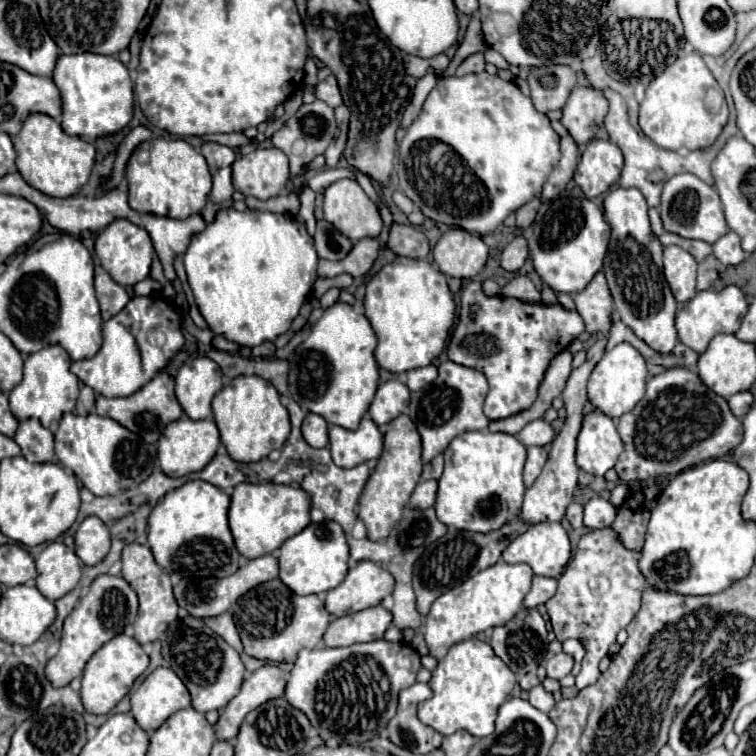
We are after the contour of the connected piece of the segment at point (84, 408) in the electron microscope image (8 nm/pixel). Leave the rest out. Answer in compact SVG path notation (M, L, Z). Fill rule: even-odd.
M82 387L82 389L80 389L78 403L76 403L78 413L80 413L80 415L88 415L88 413L94 409L94 399L96 399L96 393L94 393L90 387Z

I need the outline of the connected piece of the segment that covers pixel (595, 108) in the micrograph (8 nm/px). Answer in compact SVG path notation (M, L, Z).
M578 85L572 89L562 113L562 125L578 145L586 145L604 123L608 113L608 99L604 97L602 89Z

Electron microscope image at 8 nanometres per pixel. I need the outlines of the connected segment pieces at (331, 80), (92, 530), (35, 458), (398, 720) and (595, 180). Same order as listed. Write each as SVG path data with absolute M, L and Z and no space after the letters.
M330 75L326 81L320 81L316 85L314 95L316 95L316 99L328 103L330 107L342 105L342 95L340 95L340 89L338 89L338 83L336 83L336 77L334 75Z
M86 517L76 531L76 555L84 565L100 563L110 551L110 533L98 517Z
M36 419L22 421L14 441L20 445L22 455L32 463L46 463L54 459L54 435Z
M414 683L412 687L400 693L398 713L388 723L388 737L392 743L414 753L430 753L434 749L432 747L434 729L420 723L420 719L416 717L420 701L426 701L428 697L432 697L432 689L426 683Z
M592 139L576 167L574 181L588 199L606 193L618 179L624 157L618 145L604 139Z

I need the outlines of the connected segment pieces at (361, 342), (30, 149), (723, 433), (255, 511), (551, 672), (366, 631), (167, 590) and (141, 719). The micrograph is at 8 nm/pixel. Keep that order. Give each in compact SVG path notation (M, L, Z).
M344 301L324 309L310 335L296 347L288 389L294 401L310 413L322 415L330 425L356 429L368 411L378 387L378 363L374 359L376 335L366 319Z
M32 113L22 125L22 131L14 137L14 149L16 149L16 167L20 175L26 179L28 185L42 191L50 197L72 197L78 195L78 191L88 183L92 167L94 167L94 147L80 137L70 137L62 131L60 123L56 123L52 117L44 113Z
M672 367L648 379L642 401L616 423L624 451L616 463L620 481L648 481L662 475L676 475L692 465L722 459L742 441L742 421L736 419L728 401L712 393L696 371Z
M240 483L234 487L228 519L238 551L248 559L256 559L276 551L288 537L294 537L310 523L310 497L296 485Z
M560 651L558 655L554 655L554 657L548 659L546 673L552 679L562 679L562 677L566 677L572 671L572 667L574 667L574 657L568 655L568 653L564 653L564 651Z
M382 605L368 607L358 613L334 619L324 635L324 643L328 647L346 647L354 643L382 639L390 623L392 613L386 611Z
M128 543L122 551L122 577L130 583L130 587L138 593L138 599L140 599L140 613L134 621L134 629L136 629L134 639L138 643L156 641L168 629L168 625L178 617L178 605L172 595L168 571L160 569L160 565L154 561L148 545Z
M158 667L136 689L130 703L130 713L136 719L136 723L144 731L152 733L172 713L190 707L190 693L172 669Z

